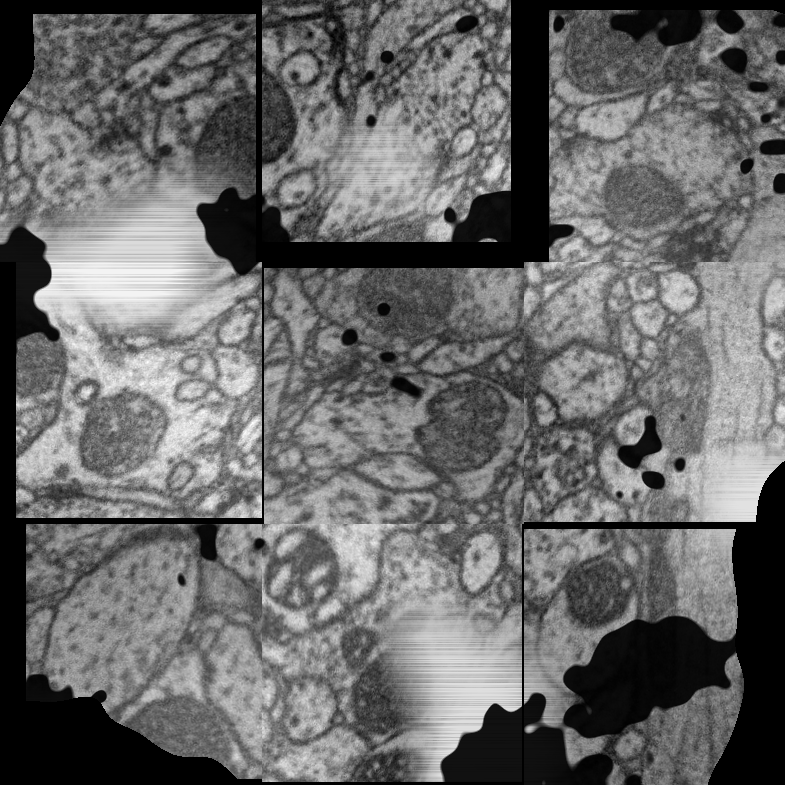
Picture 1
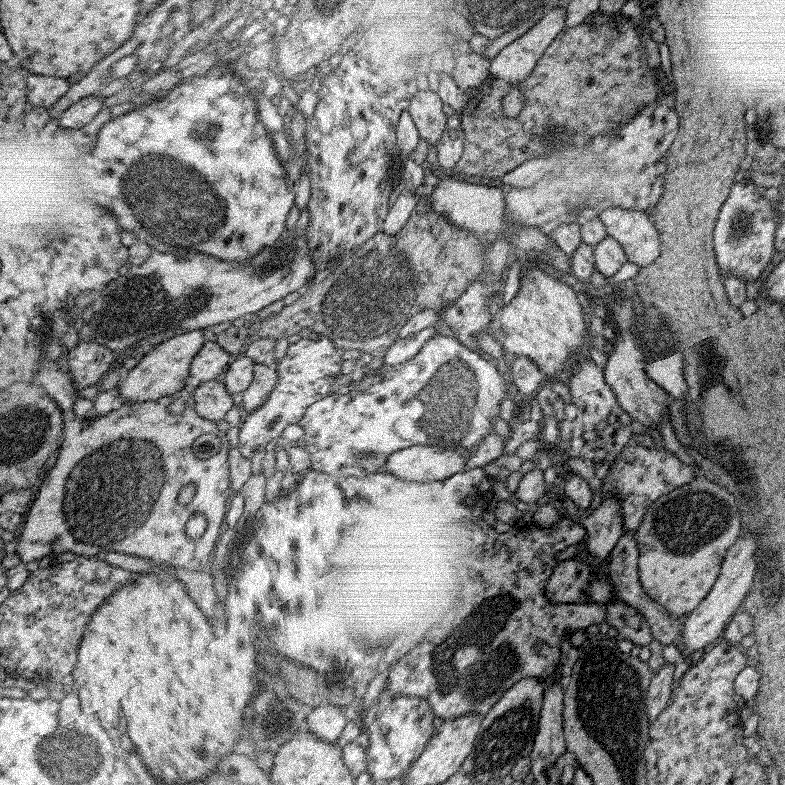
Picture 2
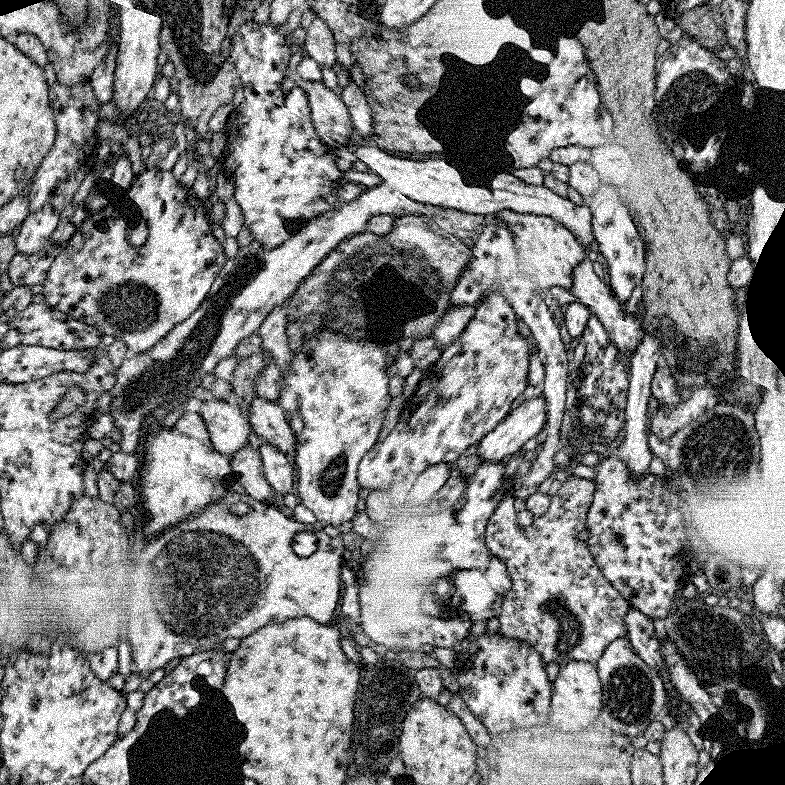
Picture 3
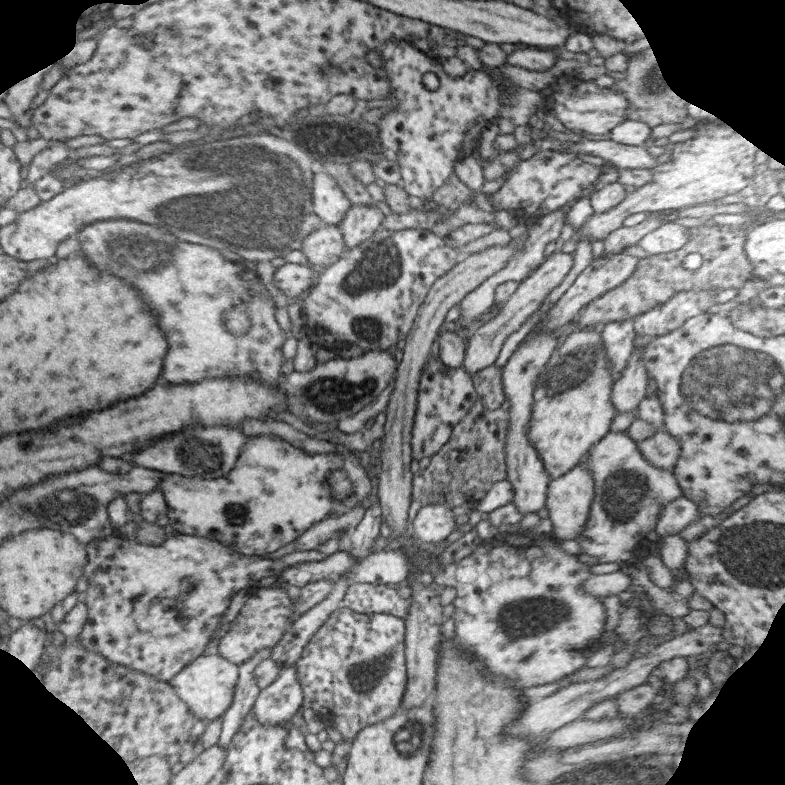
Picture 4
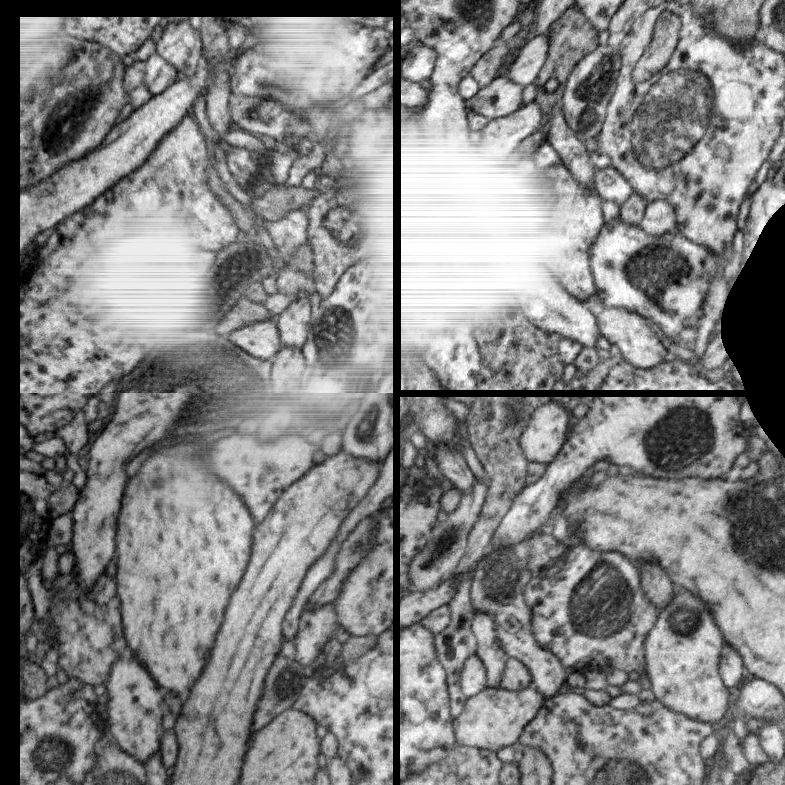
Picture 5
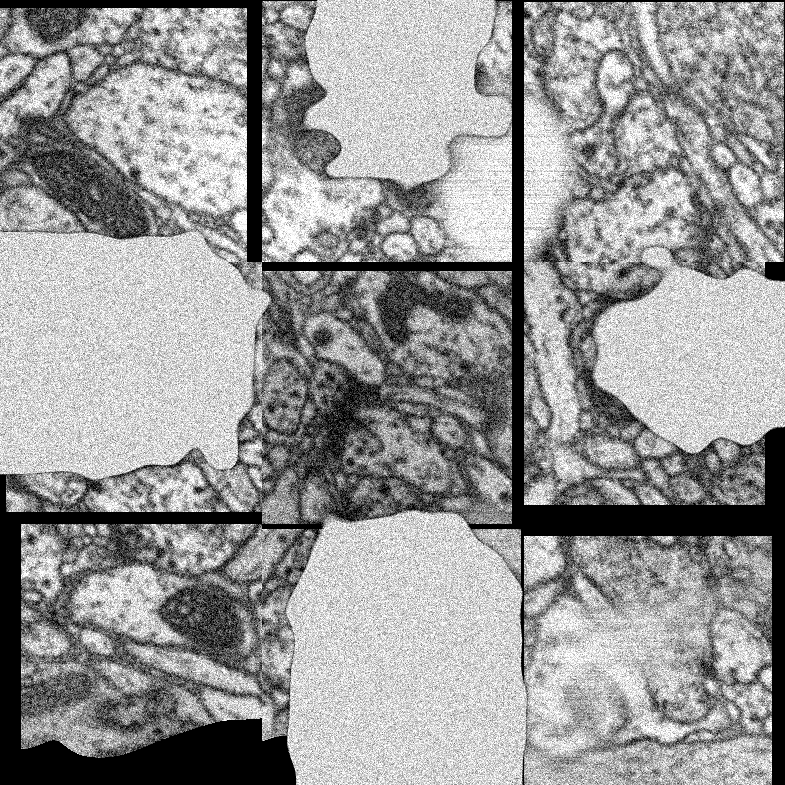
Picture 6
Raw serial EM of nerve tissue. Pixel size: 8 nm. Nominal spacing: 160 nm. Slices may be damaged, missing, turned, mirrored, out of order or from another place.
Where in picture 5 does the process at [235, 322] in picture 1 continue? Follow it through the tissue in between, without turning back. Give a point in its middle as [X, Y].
[260, 340]

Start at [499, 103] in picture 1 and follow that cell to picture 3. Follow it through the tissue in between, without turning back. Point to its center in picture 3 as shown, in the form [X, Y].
[331, 122]

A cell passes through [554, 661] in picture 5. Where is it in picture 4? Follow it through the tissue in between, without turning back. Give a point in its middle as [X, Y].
[277, 703]

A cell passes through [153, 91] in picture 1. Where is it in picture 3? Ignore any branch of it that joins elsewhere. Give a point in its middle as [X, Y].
[26, 270]

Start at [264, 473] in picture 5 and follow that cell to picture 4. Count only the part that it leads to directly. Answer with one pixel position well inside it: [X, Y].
[187, 284]

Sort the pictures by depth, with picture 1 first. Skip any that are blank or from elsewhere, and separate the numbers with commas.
1, 2, 3, 6, 4, 5

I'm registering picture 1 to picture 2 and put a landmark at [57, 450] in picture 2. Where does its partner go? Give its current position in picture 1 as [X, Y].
[65, 382]

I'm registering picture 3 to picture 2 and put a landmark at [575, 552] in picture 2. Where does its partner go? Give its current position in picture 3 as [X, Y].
[612, 515]

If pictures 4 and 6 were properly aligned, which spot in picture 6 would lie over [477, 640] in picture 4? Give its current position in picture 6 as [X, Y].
[266, 627]

